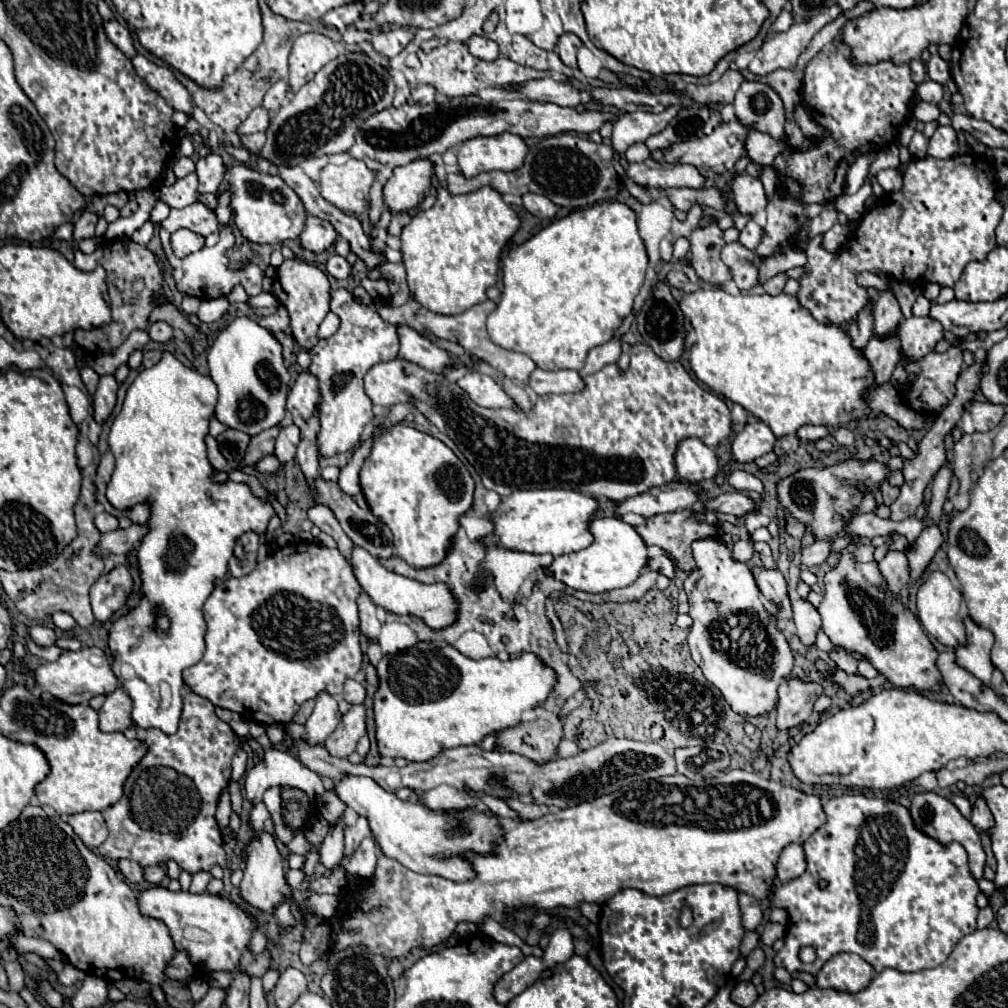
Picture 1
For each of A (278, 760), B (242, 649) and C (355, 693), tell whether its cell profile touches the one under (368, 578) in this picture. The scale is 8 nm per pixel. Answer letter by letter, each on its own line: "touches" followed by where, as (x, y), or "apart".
A: apart
B: touches (355, 576)
C: apart

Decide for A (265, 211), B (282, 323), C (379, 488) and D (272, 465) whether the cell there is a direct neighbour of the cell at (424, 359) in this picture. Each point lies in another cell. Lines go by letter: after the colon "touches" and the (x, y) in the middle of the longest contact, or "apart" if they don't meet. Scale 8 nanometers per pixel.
A: apart
B: apart
C: apart
D: apart

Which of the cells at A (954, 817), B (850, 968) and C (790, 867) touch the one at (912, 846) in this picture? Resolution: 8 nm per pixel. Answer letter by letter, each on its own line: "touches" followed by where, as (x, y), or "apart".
A: touches (944, 844)
B: touches (847, 952)
C: touches (805, 869)

